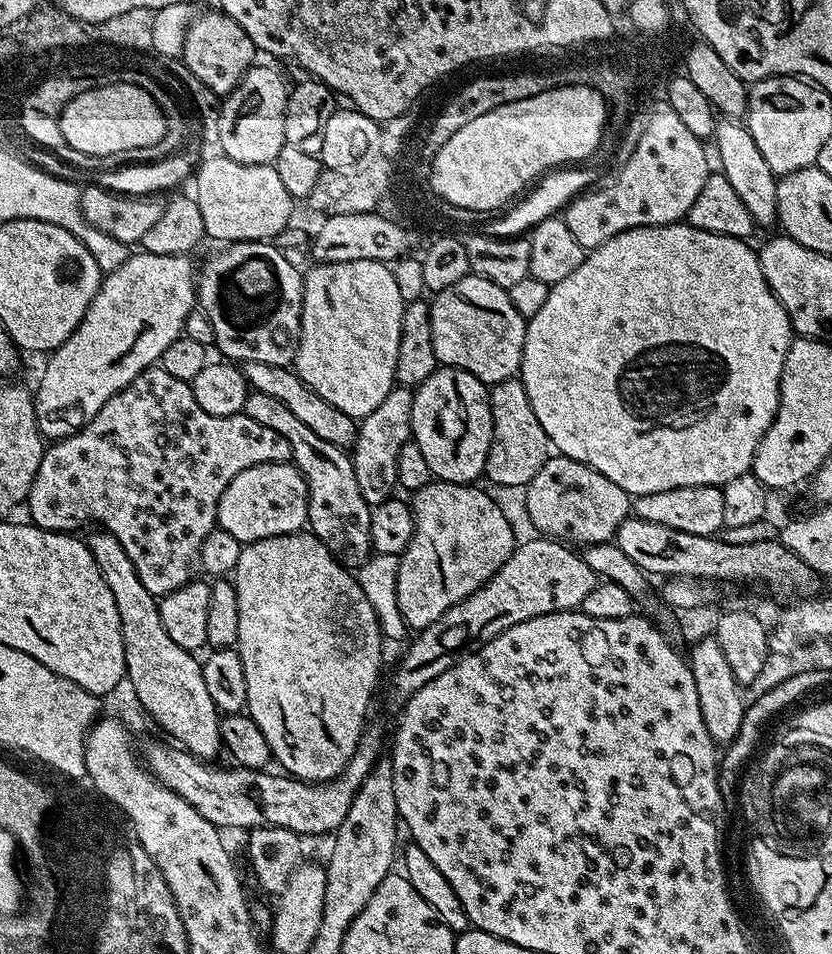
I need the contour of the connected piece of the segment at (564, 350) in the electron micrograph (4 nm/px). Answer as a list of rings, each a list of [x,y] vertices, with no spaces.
[[[687,222],[656,224],[652,228],[631,228],[614,238],[610,238],[605,244],[599,244],[597,248],[591,249],[585,255],[582,266],[578,266],[578,270],[574,270],[574,274],[569,274],[566,278],[562,278],[562,282],[549,287],[546,306],[542,306],[542,310],[538,310],[538,314],[534,314],[534,318],[527,321],[528,329],[524,335],[524,349],[522,350],[522,362],[520,363],[518,378],[526,386],[526,398],[530,398],[530,406],[534,406],[534,414],[538,414],[538,422],[542,422],[542,430],[546,430],[549,445],[559,455],[574,458],[574,462],[582,462],[598,474],[606,474],[606,478],[610,478],[610,482],[622,486],[622,490],[626,490],[629,497],[632,498],[642,494],[658,494],[662,490],[681,488],[682,486],[710,486],[711,484],[723,486],[728,484],[731,479],[738,478],[739,475],[751,473],[754,454],[758,450],[758,442],[762,442],[762,438],[772,424],[772,420],[776,417],[776,411],[780,405],[782,366],[786,362],[786,354],[792,345],[794,333],[792,323],[788,321],[786,310],[778,302],[778,298],[772,293],[766,278],[762,274],[757,249],[755,247],[752,249],[750,245],[751,243],[748,240],[739,240],[733,236],[723,236],[722,234],[710,234],[706,230],[693,228]]]

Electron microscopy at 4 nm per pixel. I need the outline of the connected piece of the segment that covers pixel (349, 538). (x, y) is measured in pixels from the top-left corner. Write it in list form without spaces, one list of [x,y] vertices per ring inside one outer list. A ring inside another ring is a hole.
[[[249,391],[243,411],[254,418],[254,422],[262,422],[262,426],[278,430],[278,434],[290,442],[291,463],[303,474],[308,486],[307,527],[312,535],[317,536],[322,546],[326,546],[326,550],[330,550],[334,559],[345,568],[355,570],[363,566],[374,554],[370,538],[373,505],[368,504],[366,498],[362,498],[362,490],[358,490],[351,455],[345,449],[326,442],[326,438],[318,438],[310,426],[305,426],[281,400],[270,394]]]

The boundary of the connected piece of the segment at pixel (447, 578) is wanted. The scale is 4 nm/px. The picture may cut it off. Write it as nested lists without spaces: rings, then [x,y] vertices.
[[[436,480],[411,497],[414,534],[400,556],[396,583],[398,610],[402,610],[402,618],[409,629],[419,630],[430,626],[430,622],[438,622],[438,618],[442,618],[450,606],[477,592],[516,549],[518,537],[512,533],[507,514],[482,489],[476,487],[480,486]]]

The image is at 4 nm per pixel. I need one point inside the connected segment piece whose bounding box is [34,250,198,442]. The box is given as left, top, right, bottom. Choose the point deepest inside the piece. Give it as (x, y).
(140, 308)

